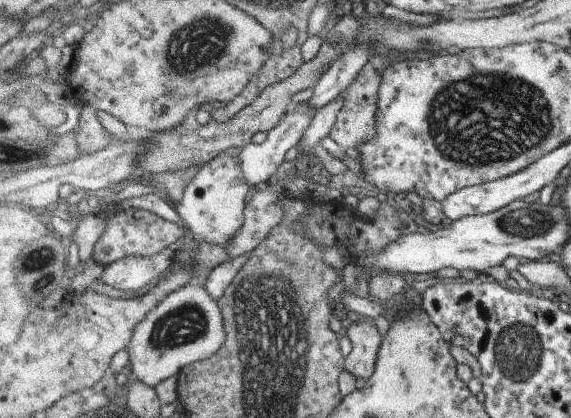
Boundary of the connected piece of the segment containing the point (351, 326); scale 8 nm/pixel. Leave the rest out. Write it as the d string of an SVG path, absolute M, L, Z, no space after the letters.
M362 317L357 322L346 322L344 333L351 339L353 353L347 357L347 371L356 377L371 377L383 345L381 333L373 318Z

